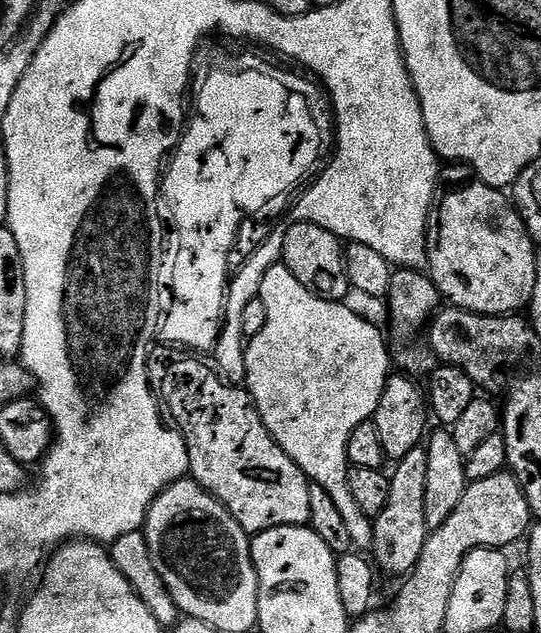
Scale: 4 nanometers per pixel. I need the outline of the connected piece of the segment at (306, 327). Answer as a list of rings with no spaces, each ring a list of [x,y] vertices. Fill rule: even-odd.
[[[281,264],[268,268],[268,272],[264,272],[264,280],[260,284],[258,297],[261,298],[264,304],[266,319],[264,320],[264,328],[260,328],[258,335],[255,338],[249,339],[246,346],[246,357],[244,359],[244,365],[246,365],[245,389],[250,391],[250,398],[254,401],[254,407],[260,412],[268,432],[274,437],[280,449],[303,470],[313,485],[324,488],[324,492],[328,492],[328,496],[332,496],[336,509],[340,511],[340,517],[343,518],[344,524],[348,527],[348,536],[352,536],[354,550],[358,552],[369,551],[374,544],[374,524],[371,518],[356,505],[356,499],[352,497],[352,491],[348,488],[348,472],[351,467],[348,460],[348,436],[352,436],[352,431],[359,424],[369,422],[374,417],[376,404],[380,404],[380,396],[384,392],[386,379],[392,373],[391,347],[388,345],[383,331],[381,334],[368,319],[361,318],[356,311],[349,310],[346,304],[342,302],[329,302],[323,298],[316,297],[312,292],[308,292],[308,288],[304,288],[304,284],[300,284],[300,280],[296,280],[296,276],[292,276],[289,268]]]

